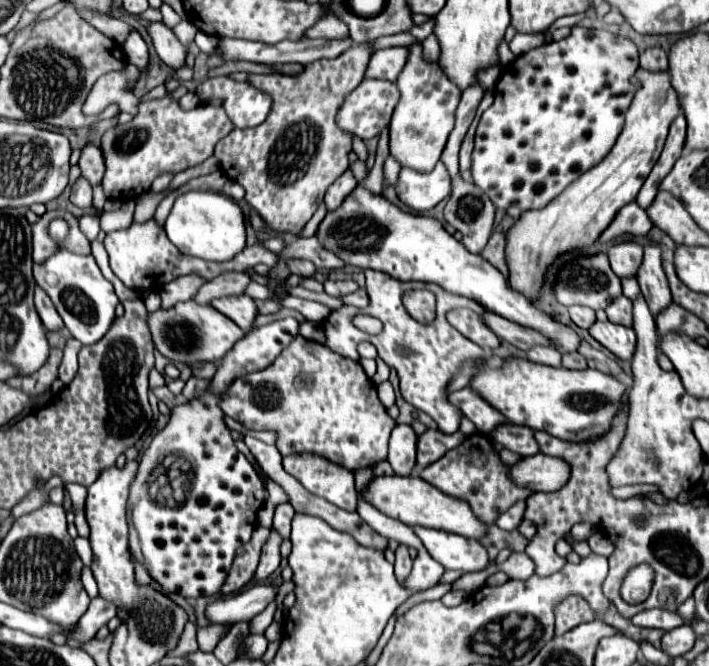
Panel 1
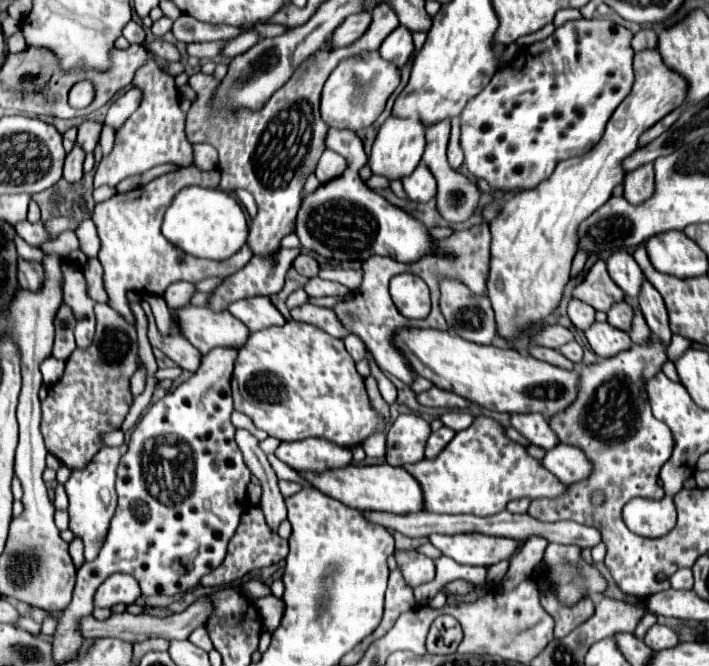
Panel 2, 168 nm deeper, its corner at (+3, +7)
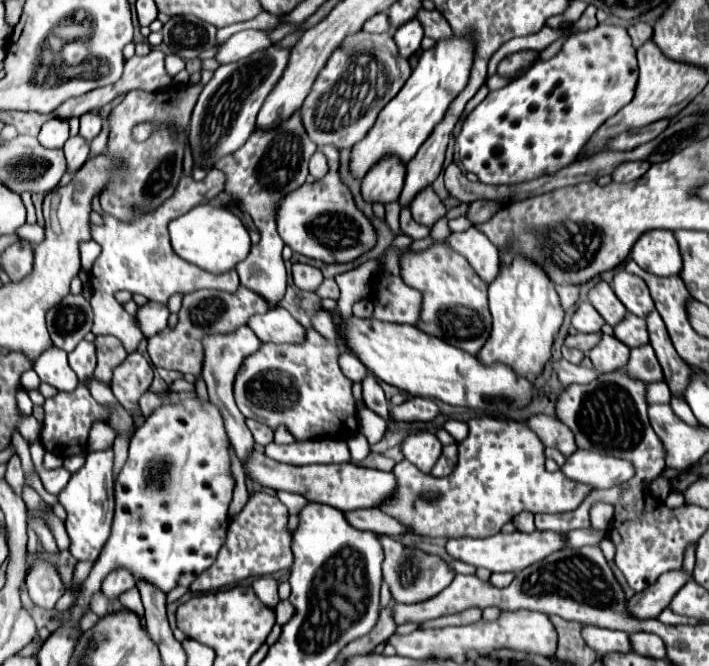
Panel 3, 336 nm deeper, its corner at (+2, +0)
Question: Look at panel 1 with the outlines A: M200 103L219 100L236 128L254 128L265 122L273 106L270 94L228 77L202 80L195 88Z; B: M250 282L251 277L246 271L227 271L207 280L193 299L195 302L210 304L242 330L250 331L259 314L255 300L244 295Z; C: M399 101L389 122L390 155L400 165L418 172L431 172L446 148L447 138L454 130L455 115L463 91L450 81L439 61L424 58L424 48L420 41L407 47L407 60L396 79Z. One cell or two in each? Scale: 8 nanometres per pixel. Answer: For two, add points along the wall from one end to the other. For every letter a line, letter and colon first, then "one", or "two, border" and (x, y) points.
A: one
B: two, border (243, 295), (216, 297), (210, 303)
C: one

